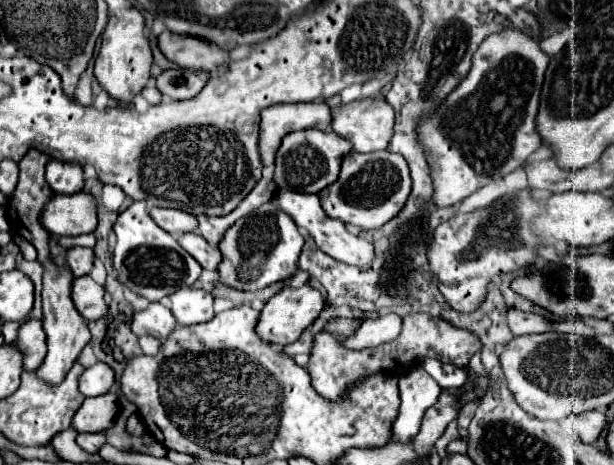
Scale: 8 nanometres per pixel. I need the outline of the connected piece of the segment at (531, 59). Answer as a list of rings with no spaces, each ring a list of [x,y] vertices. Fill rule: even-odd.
[[[501,30],[483,40],[473,56],[473,66],[467,78],[447,96],[443,106],[439,106],[419,126],[435,184],[433,200],[437,206],[457,204],[485,184],[503,178],[505,174],[523,166],[527,158],[541,146],[541,138],[535,128],[535,114],[539,112],[539,94],[547,64],[549,58],[541,52],[539,42],[519,30]]]

